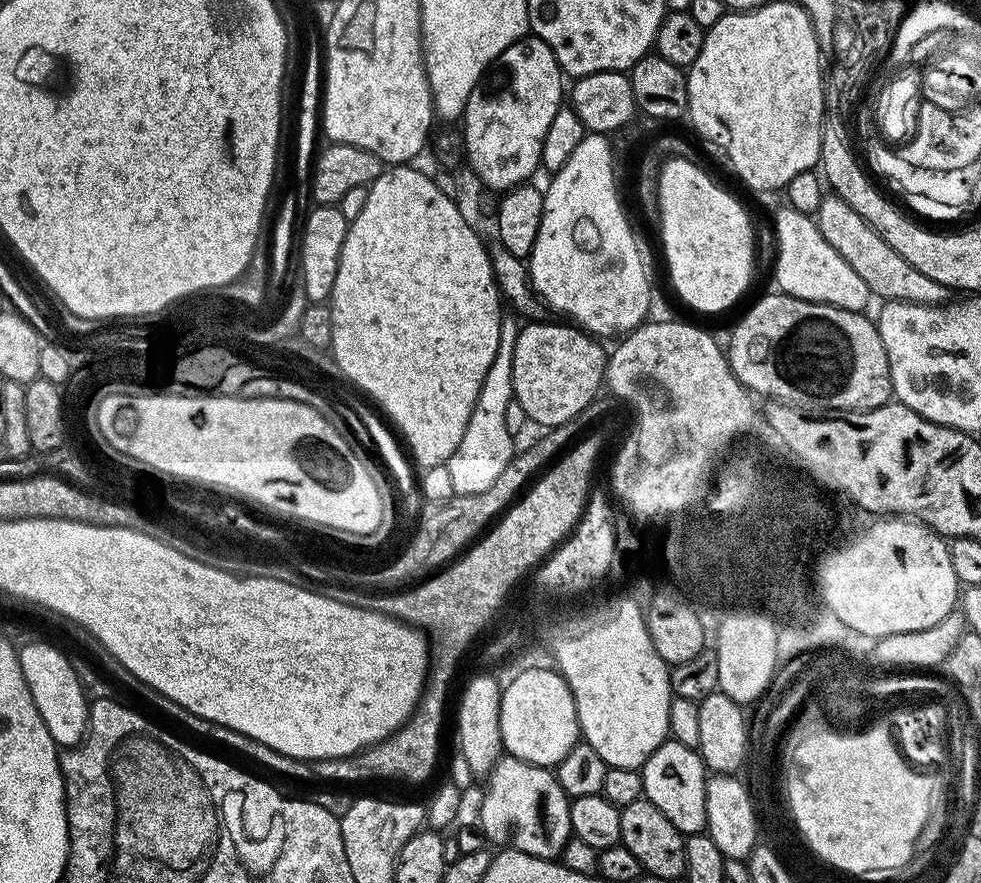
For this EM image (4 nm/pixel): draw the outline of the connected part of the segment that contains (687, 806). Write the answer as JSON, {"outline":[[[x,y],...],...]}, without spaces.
{"outline":[[[671,738],[664,741],[650,754],[643,764],[644,794],[643,799],[654,802],[679,832],[691,834],[703,832],[708,827],[706,818],[706,786],[710,779],[704,766],[704,760],[697,749],[682,746],[682,742]]]}

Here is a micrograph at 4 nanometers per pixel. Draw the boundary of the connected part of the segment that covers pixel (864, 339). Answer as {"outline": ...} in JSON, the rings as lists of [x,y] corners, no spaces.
{"outline":[[[775,294],[776,296],[764,296],[740,321],[732,332],[728,344],[726,340],[726,355],[728,364],[732,367],[732,373],[738,378],[738,382],[748,389],[749,393],[757,397],[769,396],[769,401],[779,402],[787,406],[795,406],[801,410],[816,410],[821,408],[824,414],[839,414],[842,412],[861,412],[862,410],[874,410],[878,406],[889,403],[893,399],[892,379],[890,378],[890,362],[886,354],[886,346],[882,346],[882,338],[878,334],[875,323],[867,320],[864,312],[851,312],[842,310],[838,306],[819,304],[809,300],[799,300],[793,296]]]}

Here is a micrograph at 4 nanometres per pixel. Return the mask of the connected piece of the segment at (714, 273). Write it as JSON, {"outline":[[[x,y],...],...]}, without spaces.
{"outline":[[[671,158],[664,161],[657,182],[660,240],[668,259],[668,272],[676,292],[700,312],[724,312],[752,280],[752,224],[748,212],[727,192],[719,188],[691,159]]]}

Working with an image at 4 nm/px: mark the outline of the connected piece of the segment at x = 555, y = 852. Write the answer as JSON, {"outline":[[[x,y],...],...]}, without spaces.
{"outline":[[[501,755],[486,777],[488,785],[480,800],[478,827],[489,845],[530,854],[534,858],[556,860],[573,837],[570,826],[570,797],[558,786],[552,768],[539,768],[516,756]]]}

